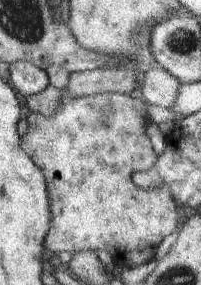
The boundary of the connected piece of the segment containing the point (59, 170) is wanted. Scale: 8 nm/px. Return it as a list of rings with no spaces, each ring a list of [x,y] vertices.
[[[108,92],[105,94],[96,94],[86,97],[70,97],[68,93],[62,97],[60,101],[60,109],[52,115],[52,117],[44,117],[39,113],[29,113],[27,119],[28,130],[27,133],[21,137],[22,149],[28,154],[28,157],[40,167],[40,171],[44,174],[46,180],[46,191],[48,191],[48,201],[50,201],[50,229],[44,237],[44,247],[50,249],[52,253],[59,254],[60,251],[68,251],[73,254],[79,251],[106,251],[115,263],[123,266],[139,266],[143,268],[150,268],[155,261],[155,253],[158,249],[158,245],[162,243],[162,239],[174,231],[178,231],[178,211],[176,204],[172,200],[173,197],[168,189],[168,186],[164,184],[158,188],[142,189],[134,182],[132,182],[132,173],[135,171],[148,171],[155,167],[157,161],[157,154],[152,148],[150,138],[146,134],[146,127],[151,123],[148,115],[146,115],[146,103],[142,102],[138,98],[130,97],[130,94],[119,94],[114,92]]]

